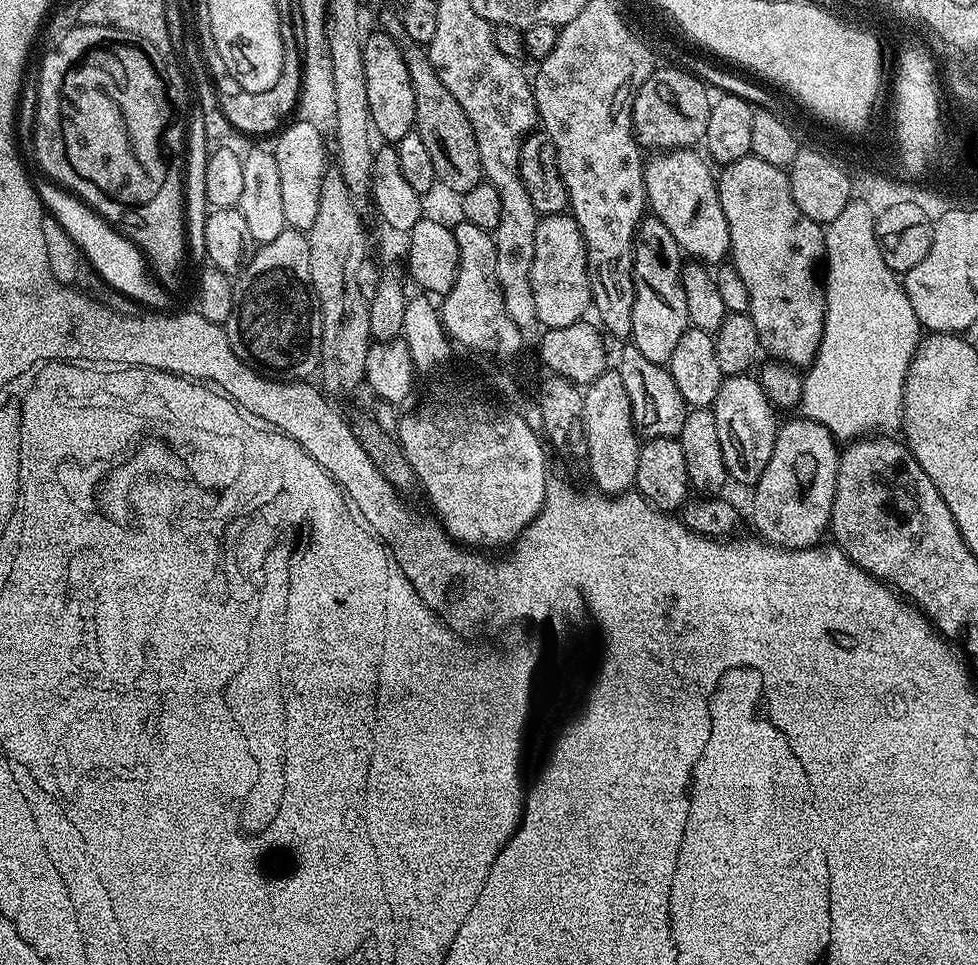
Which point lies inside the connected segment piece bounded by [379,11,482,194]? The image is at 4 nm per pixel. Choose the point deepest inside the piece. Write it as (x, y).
(445, 131)

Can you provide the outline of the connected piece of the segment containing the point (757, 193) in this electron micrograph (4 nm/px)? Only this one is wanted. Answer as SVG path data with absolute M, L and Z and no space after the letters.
M749 154L741 160L736 160L733 164L723 165L719 171L716 189L718 190L718 198L722 202L722 214L726 214L726 226L730 230L730 263L738 270L742 282L746 282L746 290L750 290L750 306L747 313L752 317L754 330L758 330L761 349L765 353L768 351L772 355L769 357L773 361L790 364L797 370L807 369L808 365L816 359L818 346L822 342L822 334L824 333L824 285L818 272L816 276L816 267L819 264L821 267L824 256L824 228L814 223L810 218L806 218L806 214L802 214L802 210L798 210L798 202L794 202L792 184L788 180L785 169L770 166L770 162L762 162L762 158Z

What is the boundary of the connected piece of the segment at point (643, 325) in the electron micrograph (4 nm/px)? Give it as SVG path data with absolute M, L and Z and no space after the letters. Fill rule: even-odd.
M648 214L641 220L636 228L636 237L632 243L632 277L634 278L634 316L632 318L632 335L630 344L637 347L642 352L643 357L650 358L650 361L660 365L667 365L668 359L674 354L674 346L678 346L678 338L682 338L682 334L689 328L688 311L686 310L686 293L682 290L682 278L680 270L682 267L682 253L678 242L674 242L674 234L670 234L670 230L666 230L666 226L656 216Z

